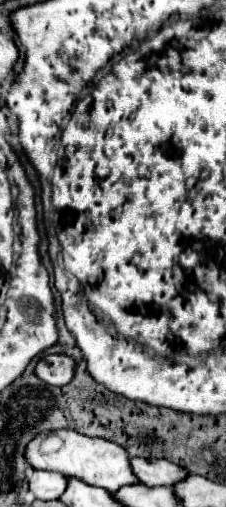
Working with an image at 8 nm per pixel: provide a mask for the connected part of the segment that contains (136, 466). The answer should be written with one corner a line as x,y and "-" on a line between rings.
134,458
132,470
138,476
138,480
146,486
174,486
176,482
186,480
190,474
186,468
172,464
170,460
146,460
146,458

